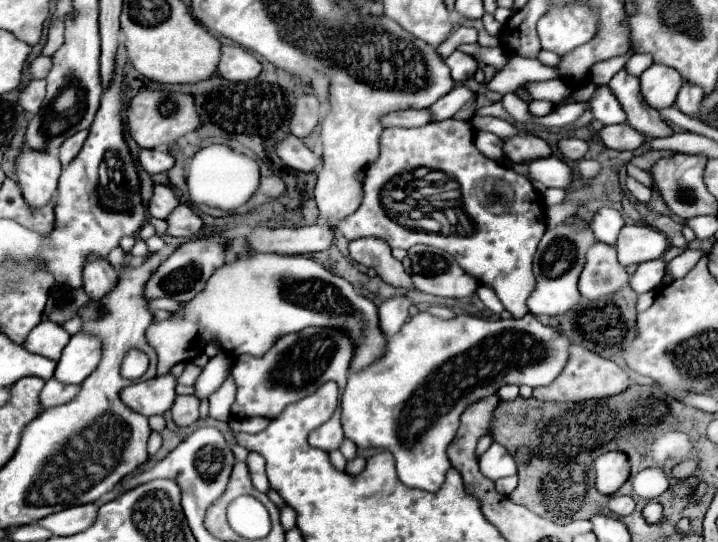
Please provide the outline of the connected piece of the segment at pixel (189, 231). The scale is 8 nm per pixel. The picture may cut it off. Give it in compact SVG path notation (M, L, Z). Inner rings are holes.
M180 204L174 212L172 218L168 218L168 234L170 236L182 236L182 238L192 238L204 228L204 220L186 204Z

